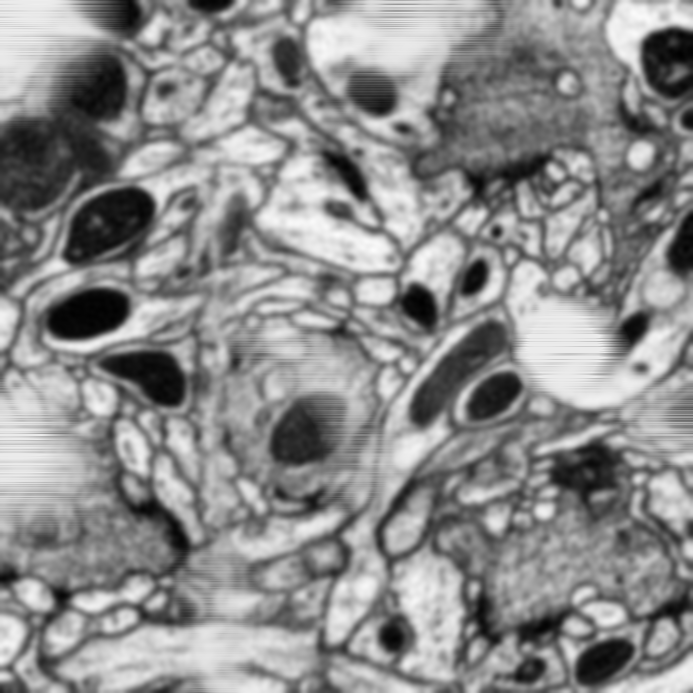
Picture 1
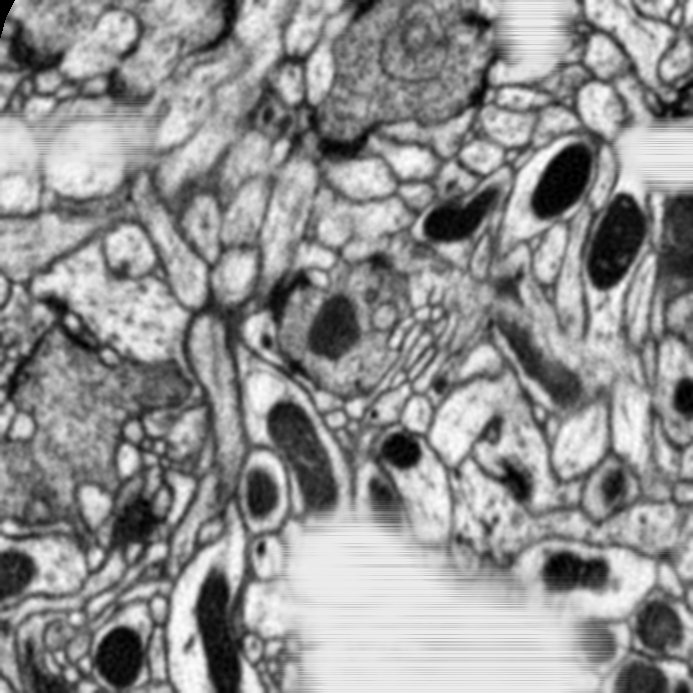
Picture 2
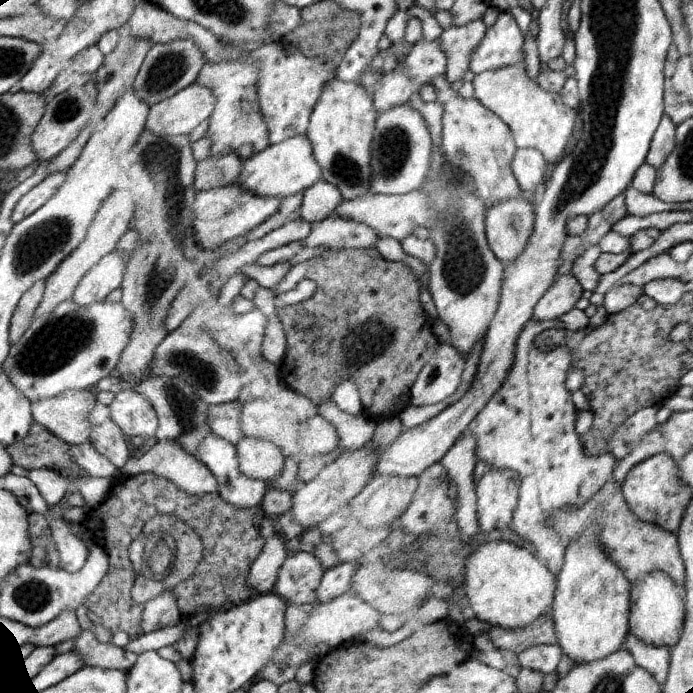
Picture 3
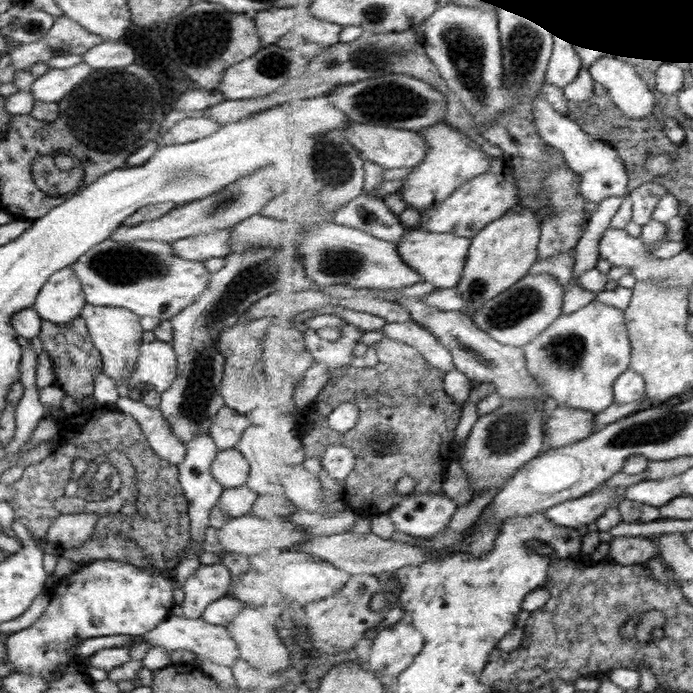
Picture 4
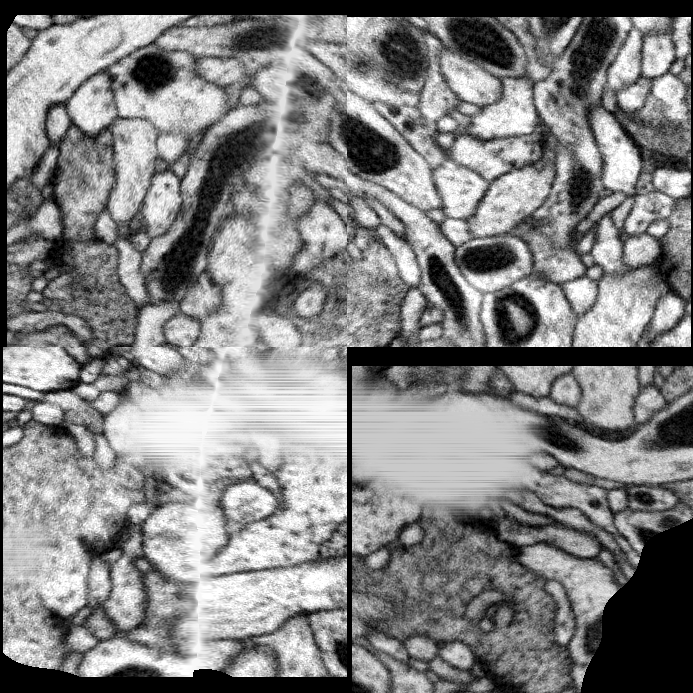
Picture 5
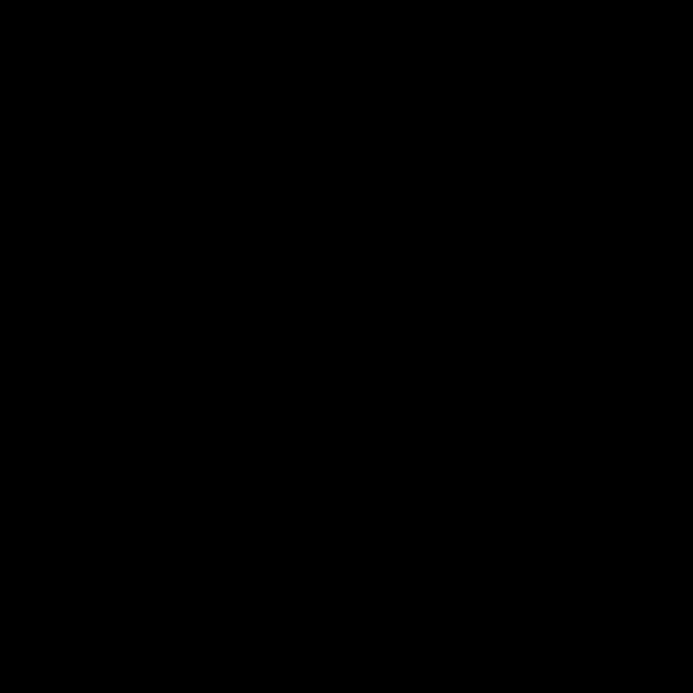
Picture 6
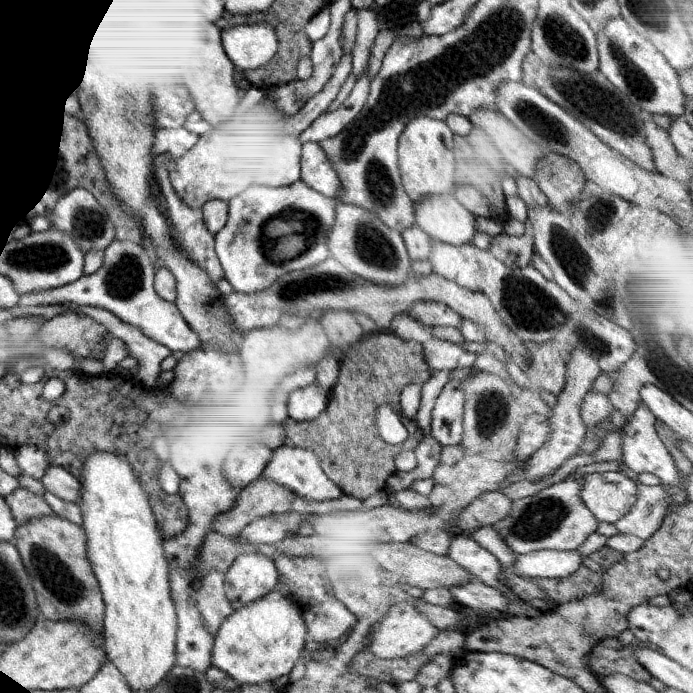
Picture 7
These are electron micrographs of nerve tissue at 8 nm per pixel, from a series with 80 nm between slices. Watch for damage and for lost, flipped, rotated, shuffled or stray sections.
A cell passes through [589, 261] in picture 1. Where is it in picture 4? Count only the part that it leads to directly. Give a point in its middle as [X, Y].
[622, 250]

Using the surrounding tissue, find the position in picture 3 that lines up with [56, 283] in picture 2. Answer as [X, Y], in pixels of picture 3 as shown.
[578, 469]

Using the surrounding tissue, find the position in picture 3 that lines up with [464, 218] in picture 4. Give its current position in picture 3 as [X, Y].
[287, 115]

